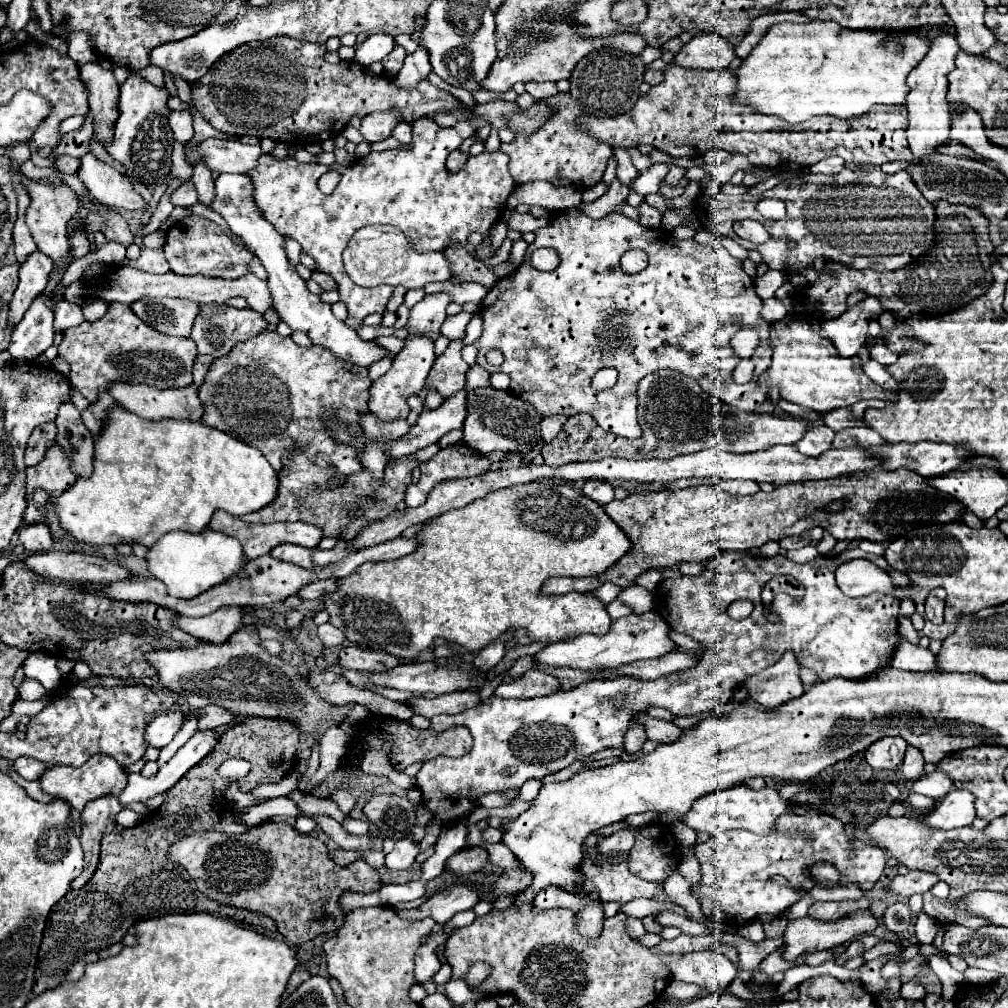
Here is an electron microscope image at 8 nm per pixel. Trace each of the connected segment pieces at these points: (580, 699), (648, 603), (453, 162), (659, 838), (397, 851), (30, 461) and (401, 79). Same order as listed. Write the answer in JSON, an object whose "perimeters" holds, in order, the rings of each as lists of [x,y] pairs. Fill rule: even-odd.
{"perimeters":[[[[848,548],[834,558],[820,556],[808,564],[796,564],[782,554],[772,558],[752,554],[720,554],[718,558],[705,562],[704,572],[700,576],[680,576],[660,582],[654,592],[656,612],[666,618],[672,630],[680,630],[682,634],[696,638],[704,648],[705,652],[693,670],[680,670],[678,674],[668,674],[666,678],[656,678],[650,682],[636,678],[616,678],[606,682],[594,680],[572,690],[560,690],[550,696],[530,700],[504,700],[492,696],[478,708],[454,716],[434,716],[430,724],[432,734],[464,724],[474,738],[474,746],[460,758],[438,756],[424,762],[416,776],[416,786],[422,792],[422,804],[430,806],[434,820],[442,820],[442,824],[462,820],[462,816],[476,806],[474,802],[480,794],[520,788],[528,778],[544,778],[554,774],[576,762],[576,758],[600,752],[604,748],[622,746],[630,718],[646,706],[658,704],[676,716],[692,716],[718,704],[728,704],[734,688],[738,688],[750,674],[778,662],[786,650],[794,652],[800,666],[814,670],[818,674],[818,682],[830,678],[862,680],[882,672],[892,666],[892,658],[900,646],[900,598],[878,592],[862,598],[842,594],[836,586],[834,572],[842,562],[854,558],[864,558],[876,562],[880,568],[888,568],[882,556],[866,554],[860,548]],[[780,574],[794,576],[800,584],[804,584],[806,596],[802,600],[776,596],[772,610],[778,612],[780,622],[770,624],[762,612],[760,592],[764,584]],[[738,598],[752,600],[754,612],[748,618],[734,622],[726,614],[726,608]]],[[[628,586],[626,590],[622,590],[618,600],[628,604],[636,614],[642,614],[642,608],[652,608],[652,596],[648,596],[648,590],[640,586]]],[[[460,148],[452,150],[450,156],[448,156],[448,162],[446,162],[446,166],[450,166],[448,170],[460,170],[464,166],[466,158],[468,158],[468,152],[462,152]]],[[[654,822],[634,830],[636,842],[628,858],[628,868],[634,876],[662,884],[672,870],[678,868],[678,846],[670,834],[670,826]]],[[[412,836],[400,838],[394,844],[394,850],[390,854],[386,854],[386,868],[388,870],[406,870],[414,864],[418,852],[420,852],[418,844],[414,842]]],[[[54,422],[42,424],[38,426],[38,430],[32,432],[26,448],[26,466],[36,466],[44,458],[46,450],[54,444],[54,436],[56,436]]],[[[422,46],[408,54],[404,60],[402,70],[396,76],[396,84],[402,88],[412,88],[416,86],[420,80],[424,80],[430,74],[432,66],[430,66],[430,56],[426,54],[426,50],[422,50]]]]}

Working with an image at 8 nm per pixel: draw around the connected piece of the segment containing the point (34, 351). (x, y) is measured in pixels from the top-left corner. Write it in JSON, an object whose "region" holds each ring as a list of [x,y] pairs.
{"region":[[[40,296],[34,306],[28,308],[22,322],[14,328],[8,352],[14,362],[30,362],[40,356],[54,342],[54,314]]]}

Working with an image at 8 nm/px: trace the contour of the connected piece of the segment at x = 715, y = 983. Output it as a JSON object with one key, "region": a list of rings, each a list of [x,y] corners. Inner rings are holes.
{"region":[[[690,952],[686,956],[664,954],[662,962],[670,966],[674,980],[692,982],[708,994],[724,994],[736,976],[736,966],[718,952]]]}

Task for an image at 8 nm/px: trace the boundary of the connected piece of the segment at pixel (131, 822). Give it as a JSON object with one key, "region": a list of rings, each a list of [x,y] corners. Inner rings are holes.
{"region":[[[122,808],[122,810],[116,814],[116,820],[118,820],[118,824],[124,824],[124,826],[136,826],[136,824],[140,822],[140,816],[138,816],[134,810]]]}

